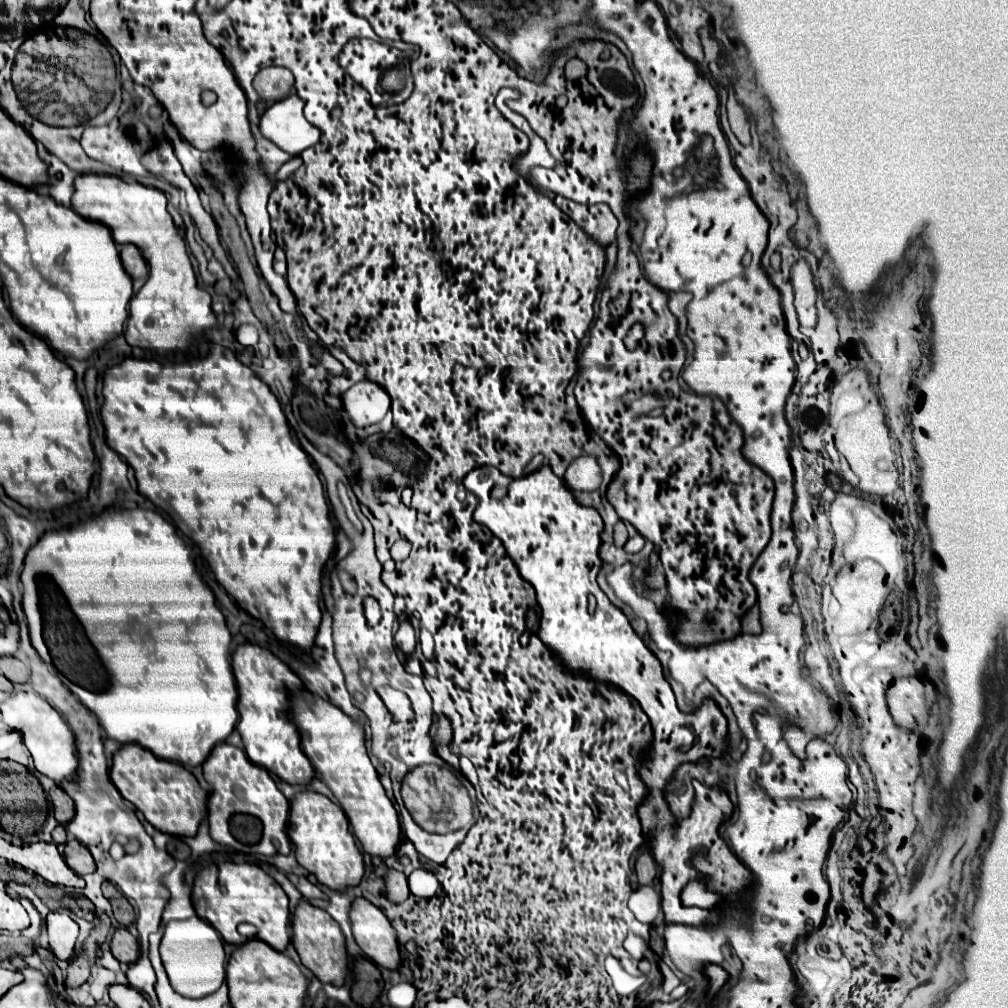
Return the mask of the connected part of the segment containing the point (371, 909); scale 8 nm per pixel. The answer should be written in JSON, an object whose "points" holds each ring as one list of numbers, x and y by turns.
{"points":[[364,896,354,898,350,906,352,934,366,956,384,968,400,966,400,952,396,942,396,932,392,930,388,918]]}

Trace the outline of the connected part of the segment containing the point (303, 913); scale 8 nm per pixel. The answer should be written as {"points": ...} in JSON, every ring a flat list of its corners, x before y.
{"points":[[304,898,298,900,294,914,292,914,292,944,302,960,302,964,314,972,314,976,318,976,320,982,332,982,332,984,344,984,346,974,348,974,348,954,346,954,346,946,344,946,344,936,338,928,338,924,334,924,334,920,330,920,330,914,318,906,312,906,310,902,306,902]]}

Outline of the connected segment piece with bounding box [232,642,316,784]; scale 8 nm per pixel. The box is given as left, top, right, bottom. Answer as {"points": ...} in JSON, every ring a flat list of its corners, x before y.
{"points":[[250,642,236,646,232,654,232,672,238,686,240,712,236,730,242,736,248,758,290,784,308,784,316,772,300,748,300,736,294,722,286,718,286,712,290,710,286,692,288,688,302,688,300,678,272,652]]}

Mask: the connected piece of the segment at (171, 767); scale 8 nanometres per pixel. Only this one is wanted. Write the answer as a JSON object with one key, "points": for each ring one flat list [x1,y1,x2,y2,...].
{"points":[[126,744,114,752,110,776,118,792,130,800,156,830,176,836,196,834,198,824,206,814,206,792,200,788,194,774,188,772,182,764,160,760,138,744]]}

